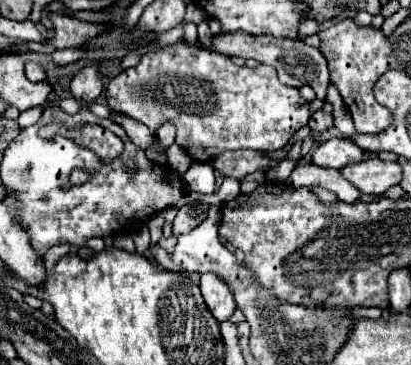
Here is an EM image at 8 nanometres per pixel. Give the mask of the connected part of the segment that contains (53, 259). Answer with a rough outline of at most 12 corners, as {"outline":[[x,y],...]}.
{"outline":[[68,244],[52,246],[42,256],[47,279],[62,256],[70,252]]}

